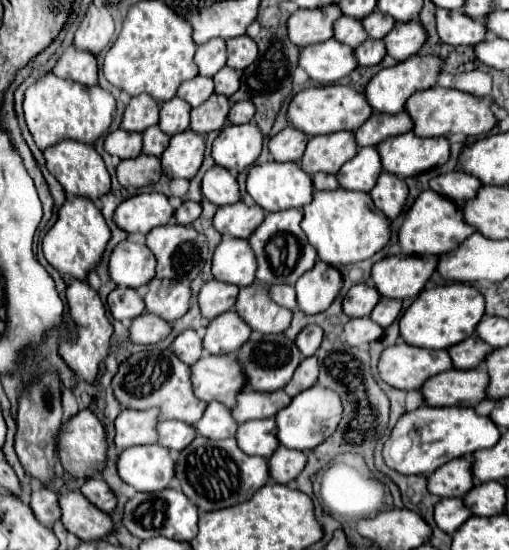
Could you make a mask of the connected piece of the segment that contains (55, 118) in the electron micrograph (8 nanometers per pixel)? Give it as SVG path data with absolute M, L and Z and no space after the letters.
M47 72L27 88L23 100L23 112L25 112L25 122L33 134L33 140L41 150L65 138L93 144L103 132L107 132L113 120L115 98L101 86L91 86L91 88L79 86L77 82Z

